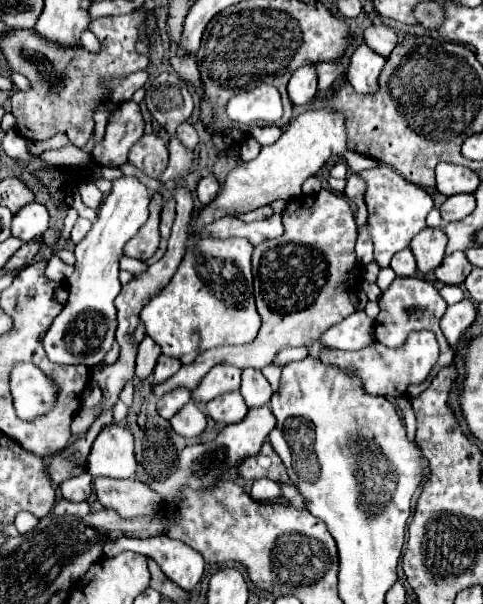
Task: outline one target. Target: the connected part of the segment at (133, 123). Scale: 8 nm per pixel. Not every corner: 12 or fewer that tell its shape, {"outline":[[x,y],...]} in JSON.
{"outline":[[135,101],[121,103],[109,117],[103,139],[93,147],[101,167],[127,163],[143,137]]}

